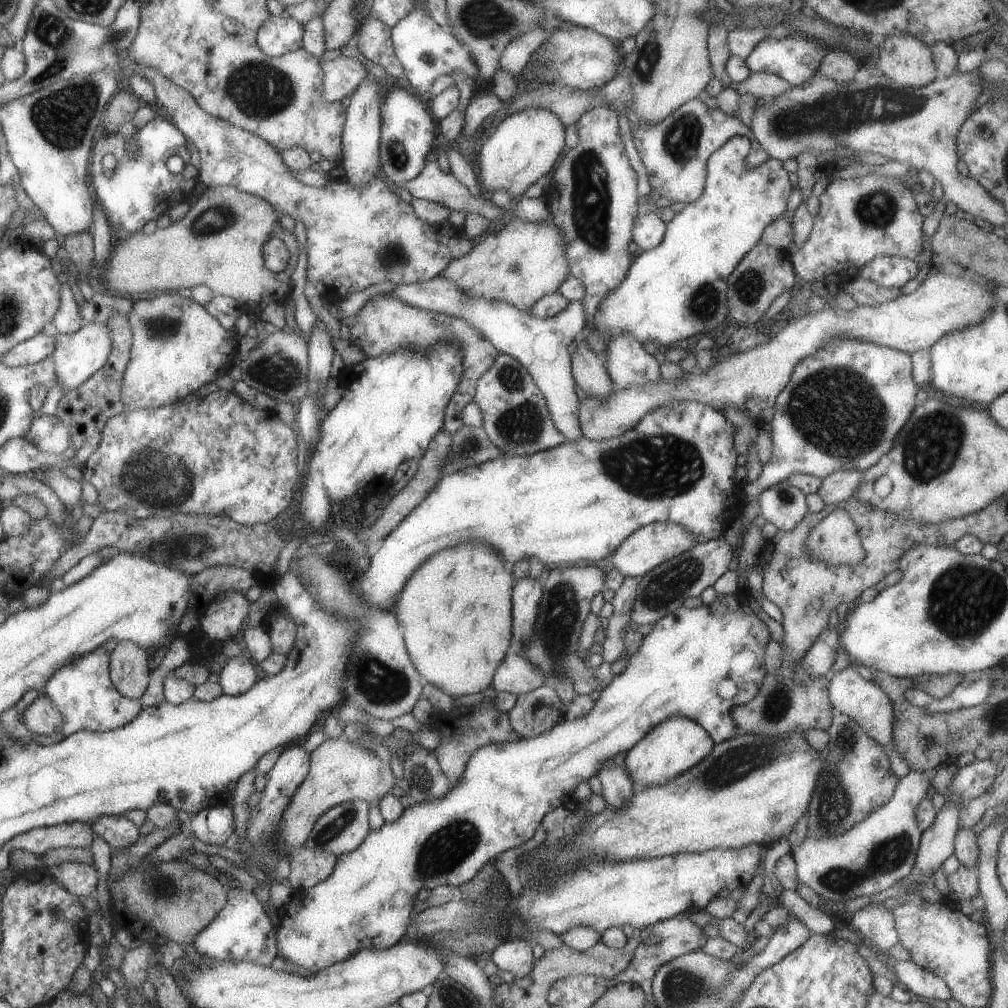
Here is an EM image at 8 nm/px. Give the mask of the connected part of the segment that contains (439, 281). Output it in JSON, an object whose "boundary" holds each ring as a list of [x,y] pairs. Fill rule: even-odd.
{"boundary":[[[436,276],[428,282],[397,285],[392,292],[398,300],[422,308],[427,312],[436,312],[456,317],[468,322],[472,328],[484,334],[496,350],[516,358],[526,370],[544,396],[554,422],[554,428],[564,436],[564,442],[574,442],[584,438],[579,422],[576,382],[572,373],[570,347],[577,337],[581,337],[587,328],[586,312],[582,302],[570,302],[566,310],[551,318],[536,318],[532,312],[520,310],[508,302],[486,300],[480,296],[468,296],[458,290],[448,278]]]}

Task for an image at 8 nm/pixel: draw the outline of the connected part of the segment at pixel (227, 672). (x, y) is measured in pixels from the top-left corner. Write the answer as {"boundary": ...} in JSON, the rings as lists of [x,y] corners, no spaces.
{"boundary":[[[244,655],[228,659],[219,675],[224,695],[239,696],[249,692],[256,684],[254,665],[254,661]]]}

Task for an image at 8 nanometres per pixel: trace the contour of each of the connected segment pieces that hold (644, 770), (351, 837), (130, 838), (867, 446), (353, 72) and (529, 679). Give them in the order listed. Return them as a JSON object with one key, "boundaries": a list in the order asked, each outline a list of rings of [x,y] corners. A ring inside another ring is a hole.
{"boundaries":[[[[672,716],[660,722],[656,728],[652,728],[626,754],[624,768],[636,787],[666,784],[668,780],[674,780],[676,776],[688,772],[698,762],[702,762],[712,752],[714,746],[714,740],[700,724],[684,716]]],[[[352,800],[330,808],[316,820],[305,847],[336,857],[352,852],[371,832],[370,806],[364,800]]],[[[125,815],[100,816],[91,826],[92,831],[102,836],[114,850],[124,850],[140,838],[140,826]]],[[[854,338],[830,340],[830,344],[822,346],[818,352],[806,356],[794,366],[790,382],[778,394],[773,407],[776,414],[770,421],[774,450],[769,461],[762,463],[761,476],[752,483],[752,489],[764,491],[794,473],[824,479],[840,470],[866,471],[892,450],[898,432],[917,406],[919,389],[912,378],[911,356],[906,352]]],[[[341,55],[339,58],[318,58],[322,68],[322,94],[326,102],[341,101],[358,88],[358,84],[366,78],[366,68],[356,59]]],[[[510,650],[493,677],[492,688],[498,693],[520,695],[545,686],[546,676],[538,672],[528,658]]]]}

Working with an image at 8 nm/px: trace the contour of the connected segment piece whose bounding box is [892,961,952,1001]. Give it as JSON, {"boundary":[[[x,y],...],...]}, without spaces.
{"boundary":[[[898,961],[894,962],[892,968],[896,972],[896,980],[899,985],[906,988],[912,995],[942,1001],[952,998],[946,982],[940,976],[936,976],[934,972],[918,966],[916,962]]]}

